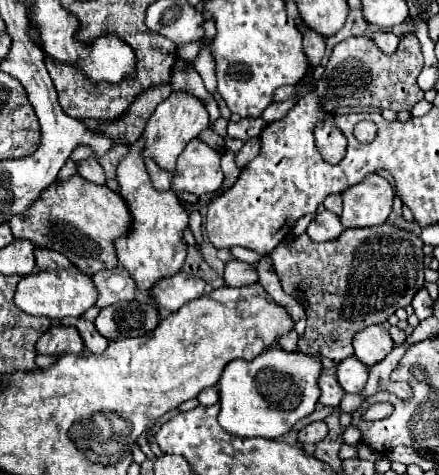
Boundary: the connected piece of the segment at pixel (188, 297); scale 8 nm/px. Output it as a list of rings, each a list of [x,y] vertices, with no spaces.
[[[184,271],[176,273],[174,277],[166,277],[150,289],[150,297],[156,301],[158,307],[164,307],[168,311],[178,311],[188,301],[194,301],[204,295],[206,283],[194,275],[188,275]]]

